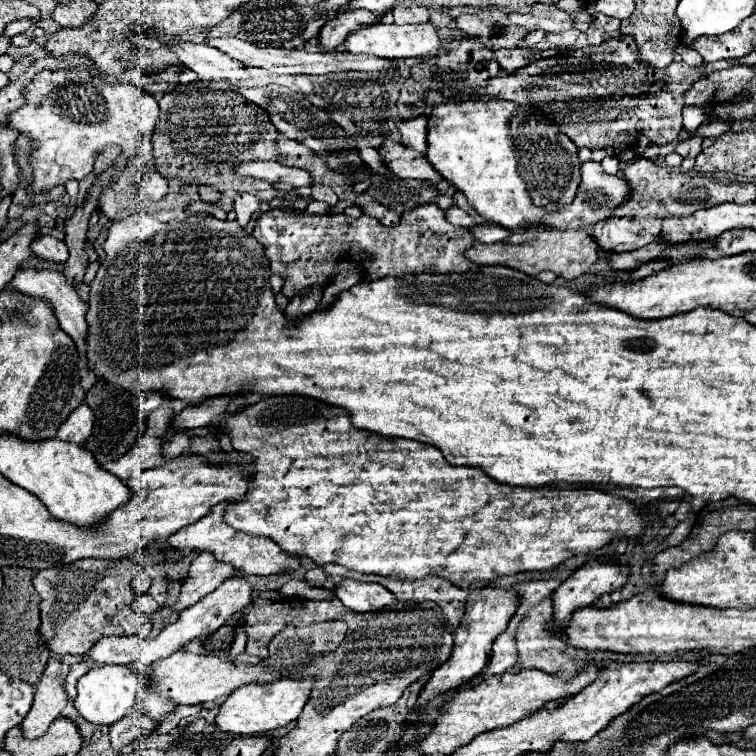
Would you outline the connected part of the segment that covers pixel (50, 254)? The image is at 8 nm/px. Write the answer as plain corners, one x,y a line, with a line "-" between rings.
39,235
39,239
33,241
33,253
43,259
43,261
53,261
53,263
65,263
69,259
67,245
51,235

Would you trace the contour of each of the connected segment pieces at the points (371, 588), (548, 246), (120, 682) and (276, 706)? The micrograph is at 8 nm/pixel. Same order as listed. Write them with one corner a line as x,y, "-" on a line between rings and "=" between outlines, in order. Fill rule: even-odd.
343,579
341,583
337,583
335,595
347,609
359,613
381,611
389,603
397,601
397,597
379,583
363,583
355,579
=
545,231
537,235
533,241
523,243
523,245
509,245
509,243
495,243
495,245
481,245
475,243
467,253
465,253
473,263
477,265
505,265
517,271
523,271
527,275
539,275
541,271
553,271
559,277
565,279
575,279
581,273
587,273
601,257
601,249
597,241
587,235
587,231
=
105,665
105,667
91,667
79,681
77,681
77,697
75,707
79,713
99,725
113,725
119,719
127,717
135,703
135,695
145,687
145,675
149,675
151,667
145,667
143,671
137,671
129,665
=
311,677
303,681
293,679
281,679
271,685
243,685
235,689
227,701
219,707
219,713
215,717
215,725
223,733
231,735
263,735
271,729
285,727
287,723
295,721
303,709
303,705
309,699
311,691

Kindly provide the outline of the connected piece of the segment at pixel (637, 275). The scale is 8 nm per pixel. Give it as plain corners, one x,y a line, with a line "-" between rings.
649,261
649,263
641,265
639,269
635,269
635,271
631,273
631,281
641,279
641,277
647,277
647,275
653,275
653,273
657,273
657,271
661,271
661,261
659,261
659,263
657,263
657,261

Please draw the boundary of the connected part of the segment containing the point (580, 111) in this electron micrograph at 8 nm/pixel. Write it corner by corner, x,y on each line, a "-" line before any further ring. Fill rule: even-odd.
619,35
601,45
539,59
521,71
491,77
489,83
481,87
481,95
487,91
489,95
521,105
553,105
553,123
557,123
577,147
589,147
593,161
601,161
605,155
619,155
637,145
641,135
657,145
675,143
683,129
682,95
707,71
713,71
713,63
705,63
701,73
683,61
671,63
667,69
655,69
639,59
639,49
631,35
-
637,123
641,123
643,129
635,129

